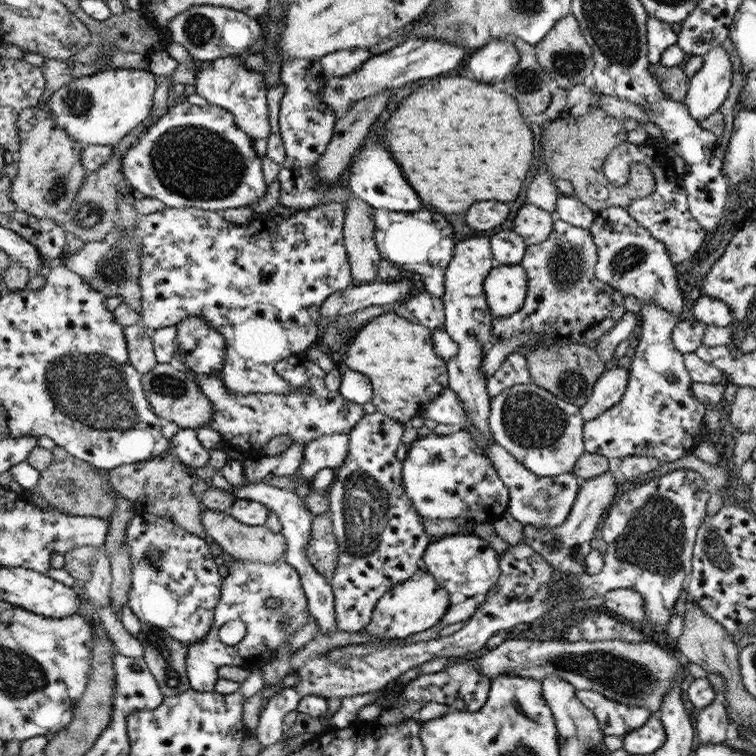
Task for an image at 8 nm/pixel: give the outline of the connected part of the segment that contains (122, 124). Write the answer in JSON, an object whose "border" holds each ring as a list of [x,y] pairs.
{"border":[[[106,68],[93,75],[72,79],[65,87],[48,93],[45,104],[71,138],[84,145],[111,144],[115,147],[130,130],[150,116],[156,89],[156,78],[148,69]]]}

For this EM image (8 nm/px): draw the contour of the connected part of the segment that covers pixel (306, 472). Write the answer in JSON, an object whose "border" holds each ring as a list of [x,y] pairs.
{"border":[[[326,434],[305,444],[303,459],[297,474],[311,483],[317,472],[324,468],[336,470],[346,458],[349,436],[346,434]]]}

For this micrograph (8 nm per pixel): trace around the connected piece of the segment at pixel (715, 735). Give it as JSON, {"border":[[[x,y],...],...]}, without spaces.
{"border":[[[717,698],[702,709],[696,718],[696,737],[702,746],[706,744],[720,745],[726,740],[729,722],[727,719],[725,704],[721,698]]]}

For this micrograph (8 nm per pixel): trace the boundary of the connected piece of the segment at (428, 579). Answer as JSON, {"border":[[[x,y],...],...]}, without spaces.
{"border":[[[422,566],[420,569],[424,570],[421,578],[409,578],[393,586],[392,590],[380,598],[372,613],[371,621],[363,628],[364,632],[378,638],[405,639],[411,634],[428,630],[441,621],[451,605],[449,592],[435,581],[425,567]]]}

